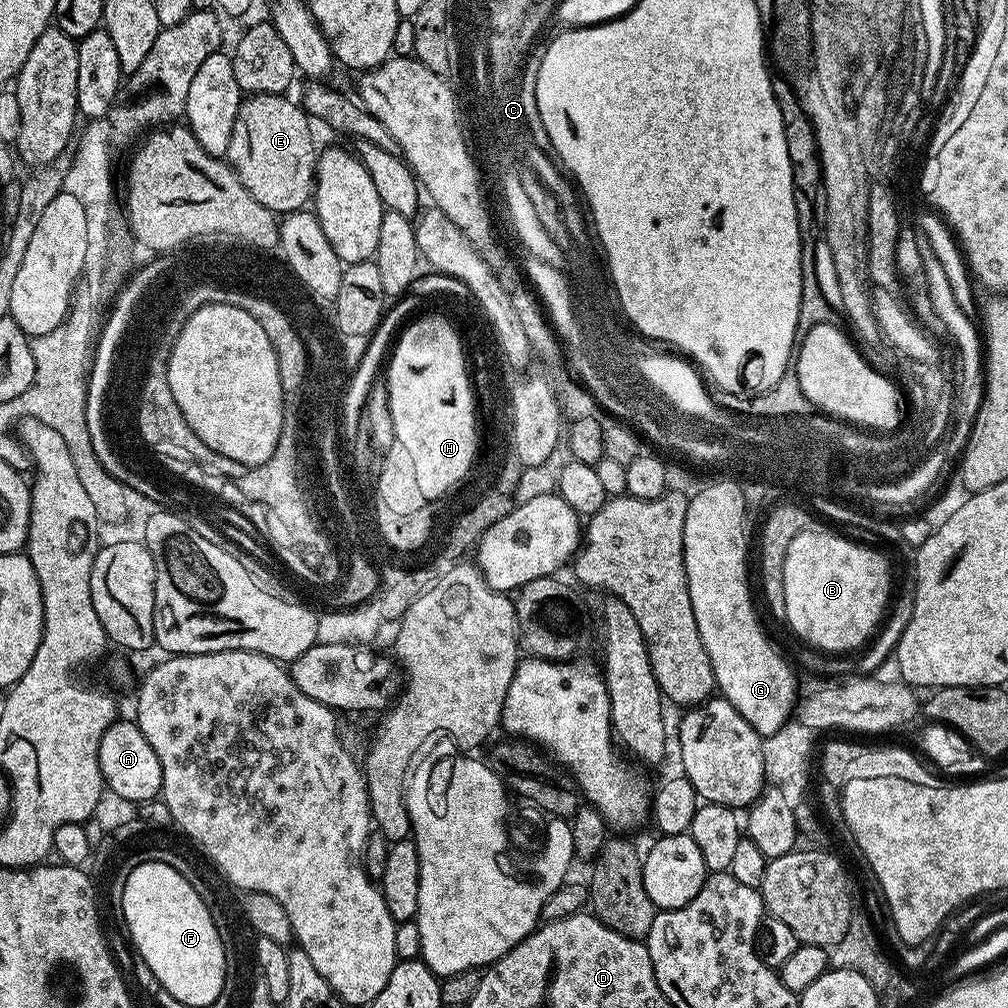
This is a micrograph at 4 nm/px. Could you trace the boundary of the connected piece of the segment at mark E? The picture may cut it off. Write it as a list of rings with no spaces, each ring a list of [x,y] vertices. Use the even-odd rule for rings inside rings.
[[[248,94],[241,99],[226,163],[246,190],[266,210],[277,214],[299,212],[313,199],[318,147],[312,141],[313,121],[296,100],[281,94]]]

